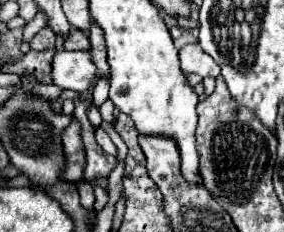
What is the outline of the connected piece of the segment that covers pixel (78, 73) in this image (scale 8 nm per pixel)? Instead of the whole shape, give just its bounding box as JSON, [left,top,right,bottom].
[51,37,97,91]

